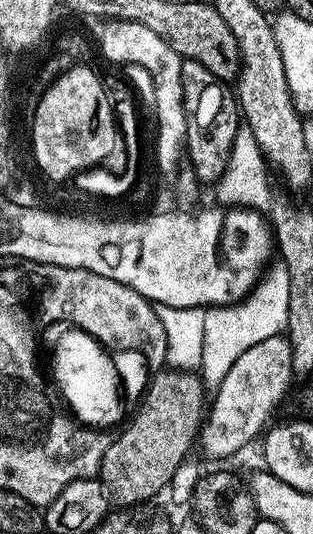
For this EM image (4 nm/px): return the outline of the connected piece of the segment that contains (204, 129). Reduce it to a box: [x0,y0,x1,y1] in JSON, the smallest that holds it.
[182,60,242,182]

